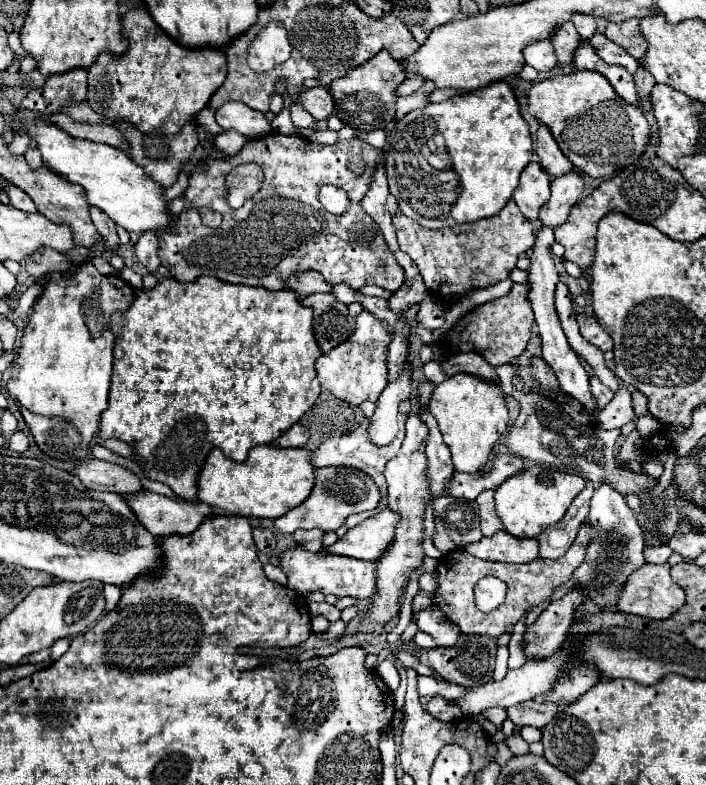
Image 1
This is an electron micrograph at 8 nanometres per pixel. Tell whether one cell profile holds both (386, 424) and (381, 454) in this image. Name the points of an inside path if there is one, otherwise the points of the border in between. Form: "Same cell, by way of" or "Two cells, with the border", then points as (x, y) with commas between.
Two cells, with the border (369, 419), (369, 439), (372, 441), (372, 444), (375, 444), (379, 447), (384, 447), (388, 444), (391, 444), (398, 437), (399, 413)

